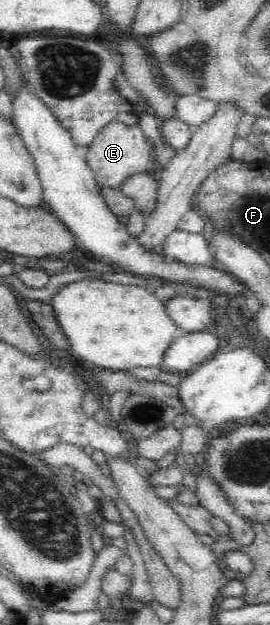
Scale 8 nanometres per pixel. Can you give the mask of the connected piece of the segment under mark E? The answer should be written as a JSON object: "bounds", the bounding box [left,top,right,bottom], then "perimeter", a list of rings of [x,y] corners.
{"bounds":[82,120,152,189],"perimeter":[[[111,120],[99,130],[93,142],[82,150],[89,168],[94,172],[94,177],[101,187],[107,186],[115,189],[128,176],[151,171],[149,162],[151,162],[152,145],[144,133],[143,126],[144,122],[127,126],[118,120]]]}

